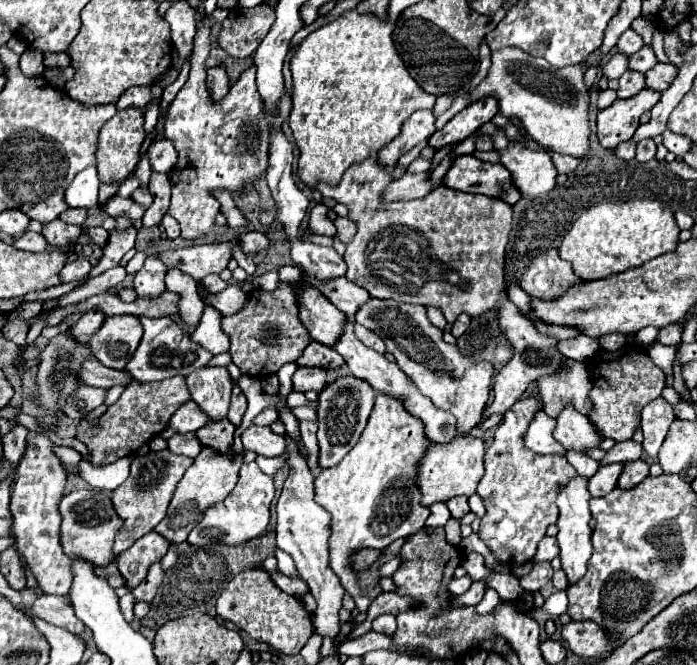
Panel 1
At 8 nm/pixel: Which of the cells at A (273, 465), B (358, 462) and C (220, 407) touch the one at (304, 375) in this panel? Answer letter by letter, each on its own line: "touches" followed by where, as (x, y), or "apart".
A: apart
B: apart
C: apart

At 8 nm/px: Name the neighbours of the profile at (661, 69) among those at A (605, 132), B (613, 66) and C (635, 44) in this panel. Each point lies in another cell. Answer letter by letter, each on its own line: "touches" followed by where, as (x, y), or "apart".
A: touches (653, 89)
B: apart
C: apart

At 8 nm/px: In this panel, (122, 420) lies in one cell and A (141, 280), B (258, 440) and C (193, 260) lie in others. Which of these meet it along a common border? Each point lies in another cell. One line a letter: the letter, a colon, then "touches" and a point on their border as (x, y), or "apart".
A: apart
B: apart
C: apart

